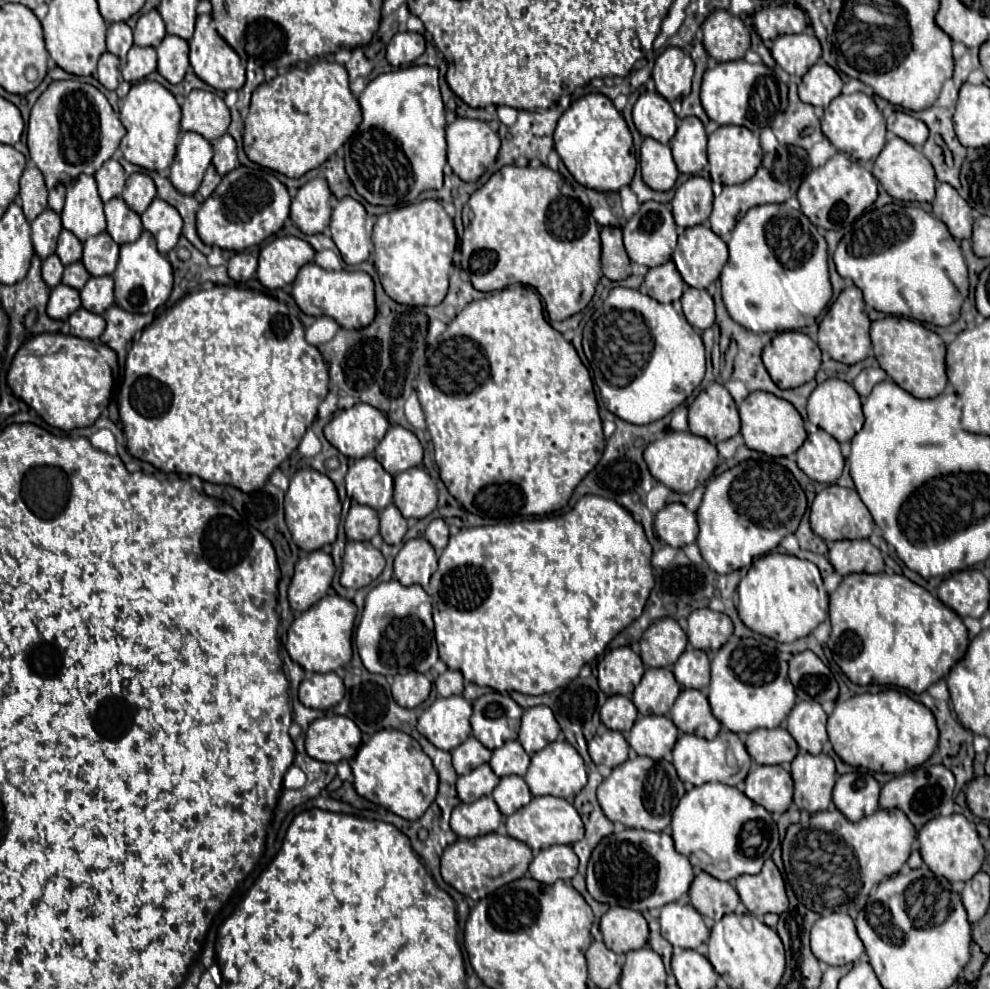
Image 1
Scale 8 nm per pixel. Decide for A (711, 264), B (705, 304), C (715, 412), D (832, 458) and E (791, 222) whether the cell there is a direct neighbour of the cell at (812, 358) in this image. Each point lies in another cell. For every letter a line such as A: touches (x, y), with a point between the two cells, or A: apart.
A: apart
B: apart
C: apart
D: apart
E: touches (788, 330)

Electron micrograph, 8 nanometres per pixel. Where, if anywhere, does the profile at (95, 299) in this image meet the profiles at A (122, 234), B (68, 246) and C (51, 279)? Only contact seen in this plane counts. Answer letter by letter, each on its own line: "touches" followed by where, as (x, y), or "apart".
A: apart
B: apart
C: apart

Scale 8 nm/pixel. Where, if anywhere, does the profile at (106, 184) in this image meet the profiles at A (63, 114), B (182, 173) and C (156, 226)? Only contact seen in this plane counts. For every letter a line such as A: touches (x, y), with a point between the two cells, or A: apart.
A: touches (102, 164)
B: apart
C: apart

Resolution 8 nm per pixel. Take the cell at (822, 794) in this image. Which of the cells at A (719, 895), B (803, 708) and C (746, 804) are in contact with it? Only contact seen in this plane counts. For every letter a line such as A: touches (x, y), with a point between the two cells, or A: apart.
A: apart
B: touches (811, 752)
C: apart

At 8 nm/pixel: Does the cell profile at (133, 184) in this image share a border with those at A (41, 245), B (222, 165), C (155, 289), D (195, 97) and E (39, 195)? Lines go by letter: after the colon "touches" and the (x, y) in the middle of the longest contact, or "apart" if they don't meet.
A: apart
B: apart
C: apart
D: apart
E: apart

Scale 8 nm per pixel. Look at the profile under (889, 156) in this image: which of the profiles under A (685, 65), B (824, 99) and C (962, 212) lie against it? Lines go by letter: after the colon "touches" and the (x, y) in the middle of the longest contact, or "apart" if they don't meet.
A: apart
B: apart
C: touches (935, 191)

